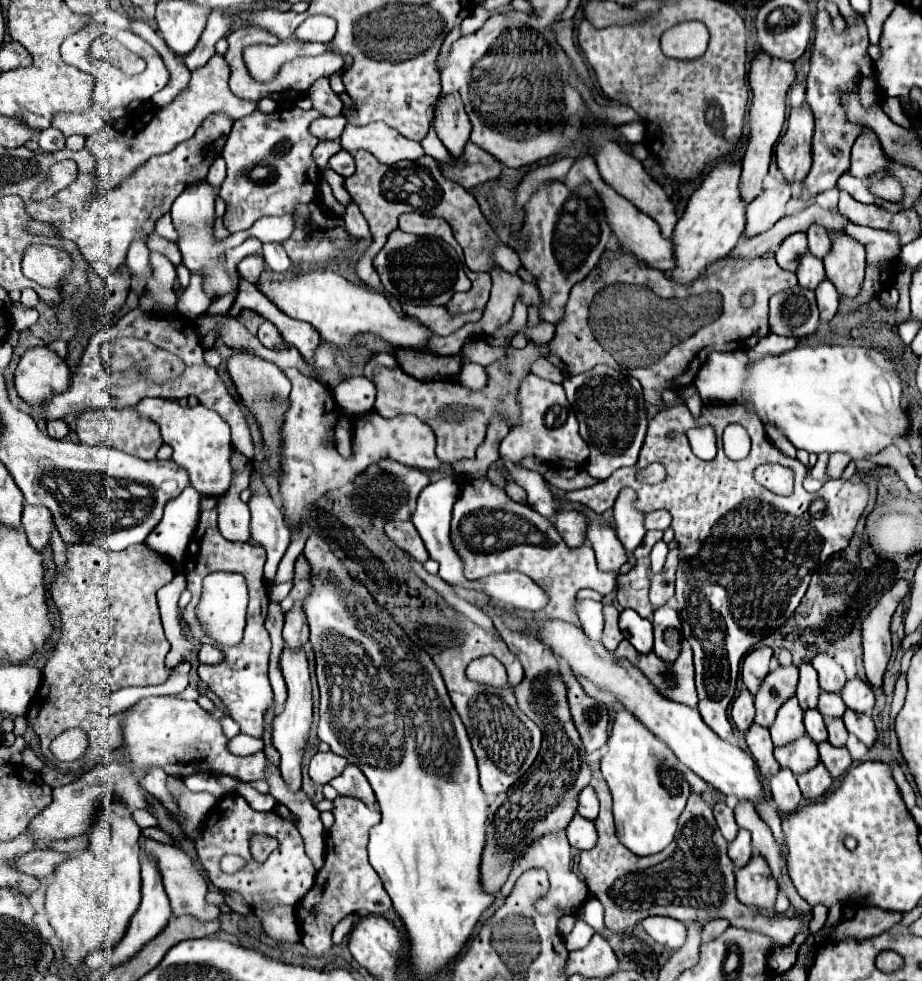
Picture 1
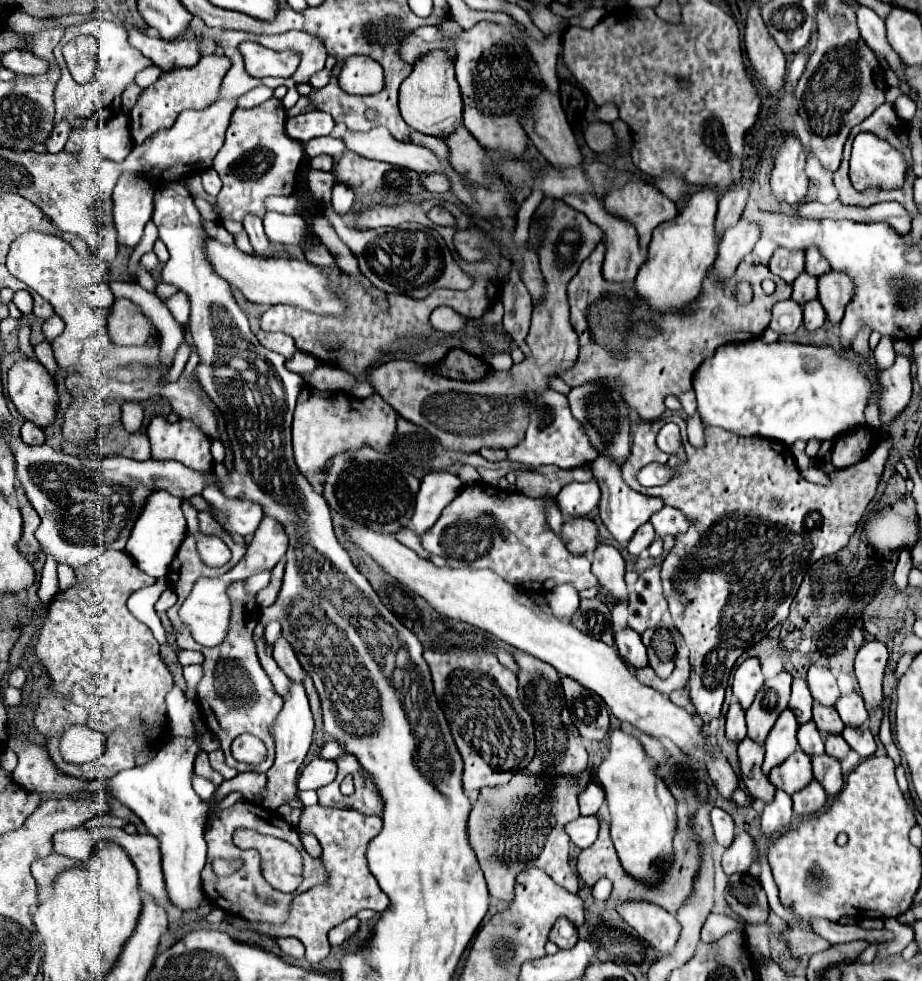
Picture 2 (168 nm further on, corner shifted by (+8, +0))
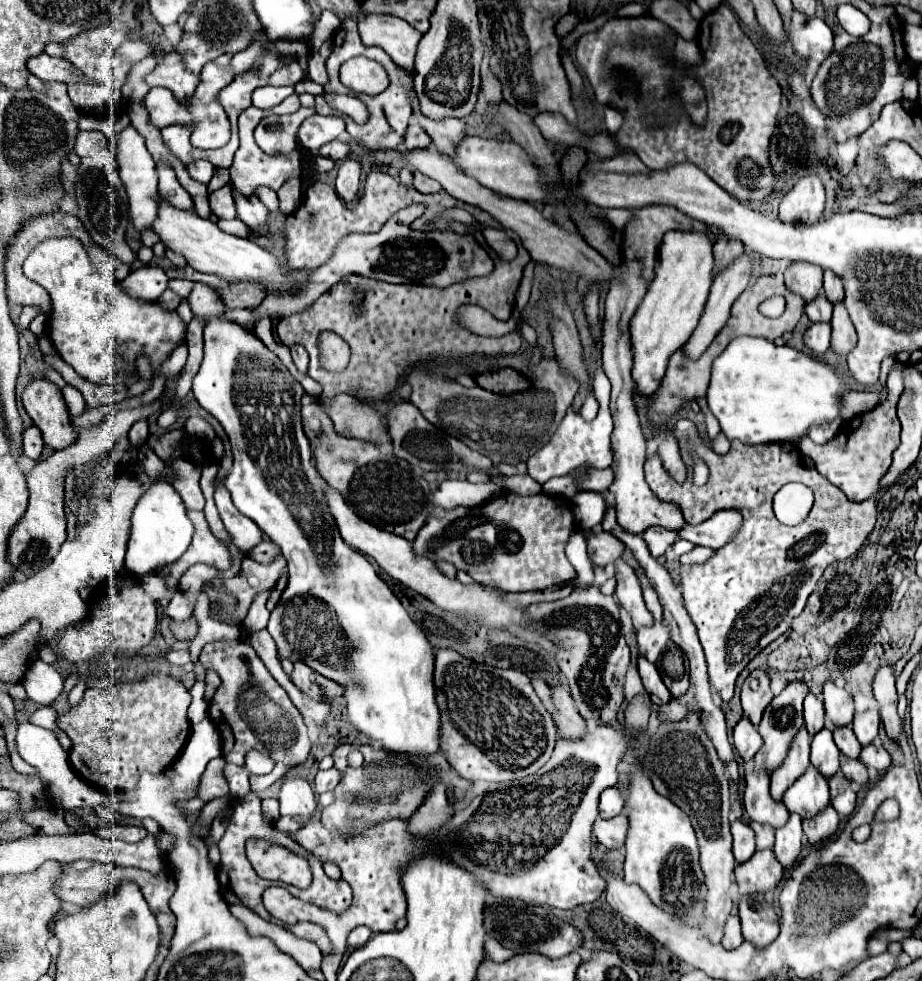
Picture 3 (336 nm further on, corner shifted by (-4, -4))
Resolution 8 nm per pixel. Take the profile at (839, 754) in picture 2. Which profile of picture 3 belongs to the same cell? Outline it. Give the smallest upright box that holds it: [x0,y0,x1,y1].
[840,757,868,785]

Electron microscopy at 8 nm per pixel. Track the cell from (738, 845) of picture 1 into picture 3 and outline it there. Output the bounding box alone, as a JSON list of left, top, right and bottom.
[734,849,784,895]

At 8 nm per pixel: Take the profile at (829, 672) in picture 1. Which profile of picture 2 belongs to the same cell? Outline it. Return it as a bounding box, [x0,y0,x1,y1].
[806,665,840,705]

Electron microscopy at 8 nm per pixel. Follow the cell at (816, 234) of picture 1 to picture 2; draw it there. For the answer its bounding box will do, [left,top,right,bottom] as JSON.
[806,249,830,277]

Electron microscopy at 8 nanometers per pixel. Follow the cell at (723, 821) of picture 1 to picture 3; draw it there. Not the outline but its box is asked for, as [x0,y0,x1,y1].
[732,821,756,863]

